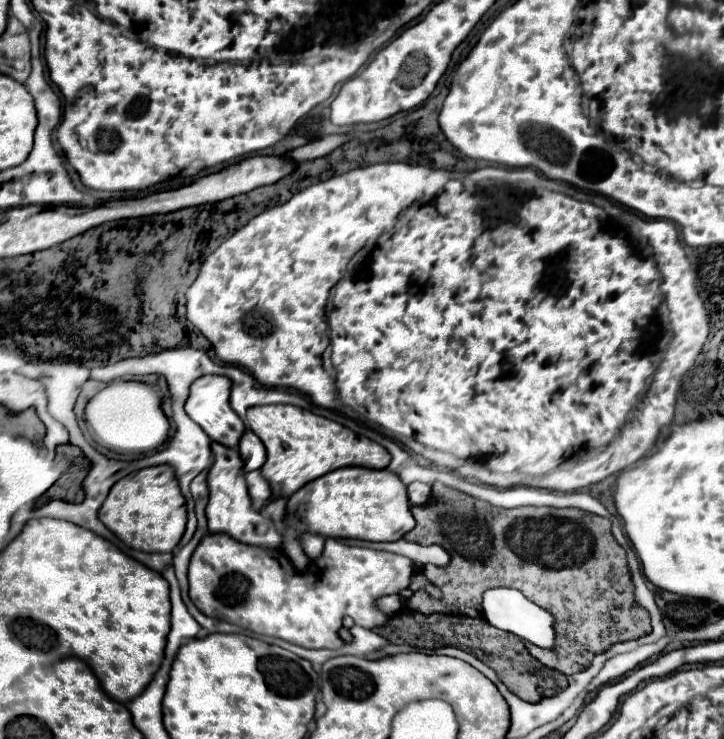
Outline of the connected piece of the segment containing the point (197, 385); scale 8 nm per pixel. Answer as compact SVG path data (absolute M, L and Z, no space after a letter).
M204 375L196 379L190 387L190 397L186 401L186 413L190 415L192 421L196 421L204 433L226 447L238 447L240 435L246 431L242 419L232 411L230 407L230 379L228 377L218 377L218 375Z

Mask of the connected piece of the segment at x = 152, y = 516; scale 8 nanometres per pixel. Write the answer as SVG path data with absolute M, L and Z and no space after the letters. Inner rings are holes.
M156 465L122 477L104 499L100 507L100 521L132 549L148 553L172 551L180 543L186 527L186 507L176 471L168 465Z

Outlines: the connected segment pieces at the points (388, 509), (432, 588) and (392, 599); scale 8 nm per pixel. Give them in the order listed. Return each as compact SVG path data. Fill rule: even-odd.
M346 467L306 483L288 499L288 527L324 537L350 537L364 541L396 541L414 529L410 501L402 479L388 469Z
M416 571L416 573L414 573L410 589L412 589L412 591L418 591L418 589L424 589L424 591L428 591L430 595L438 595L438 587L436 587L434 583L430 583L430 581L428 581L428 579L424 577L424 573L422 573L422 571Z
M384 595L376 601L376 607L390 617L390 615L396 615L404 607L404 603L402 603L400 595Z

